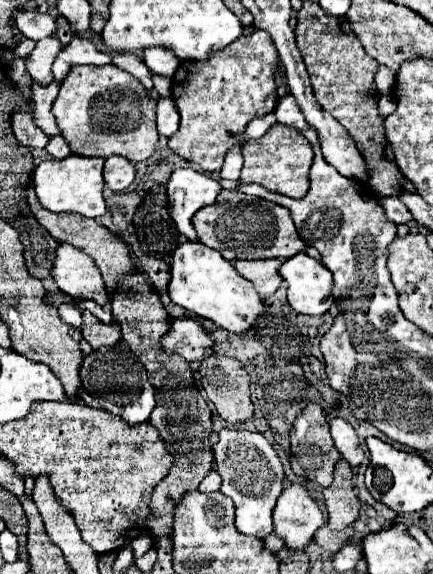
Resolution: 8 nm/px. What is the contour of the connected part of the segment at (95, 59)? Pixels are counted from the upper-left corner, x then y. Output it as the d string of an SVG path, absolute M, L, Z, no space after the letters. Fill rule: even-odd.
M77 36L55 58L55 62L53 62L53 74L55 74L55 80L61 82L71 72L71 68L75 68L77 64L103 66L103 64L109 64L109 62L111 62L111 56L107 52L101 52L89 38Z

